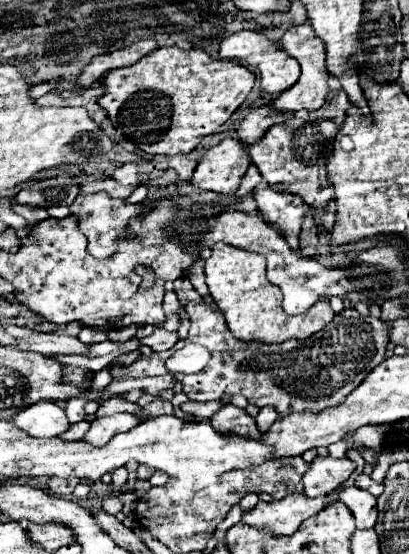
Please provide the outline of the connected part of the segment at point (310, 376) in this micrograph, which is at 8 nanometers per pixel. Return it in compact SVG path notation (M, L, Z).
M187 302L185 312L191 320L187 338L211 352L211 360L201 372L183 376L181 380L183 392L197 402L219 400L223 394L243 394L251 404L259 408L271 404L281 414L301 410L321 412L343 402L343 398L383 362L385 346L389 344L389 326L381 320L371 320L361 330L361 316L355 310L339 312L329 326L305 340L293 338L273 346L237 342L229 334L221 314L213 312L207 304Z

